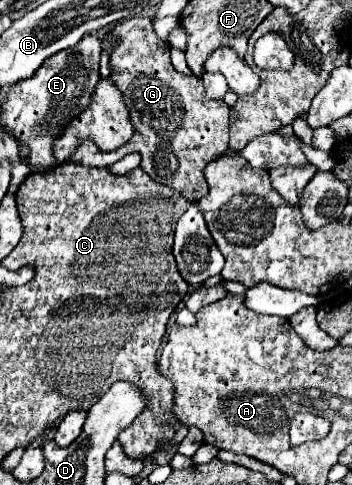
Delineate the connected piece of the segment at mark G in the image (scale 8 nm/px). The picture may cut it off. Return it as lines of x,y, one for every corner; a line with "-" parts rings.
131,17
123,23
117,23
113,27
113,33
119,35
121,41
113,47
111,53
111,77
117,83
117,87
123,91
125,103
131,111
135,133
129,139
129,143
109,152
100,151
92,140
85,139
67,159
67,163
73,161
85,167
111,167
115,161
123,159
125,153
139,153
143,157
141,169
145,169
145,173
149,173
153,181
175,189
187,201
199,201
207,193
207,185
203,177
205,165
213,161
213,157
223,155
229,145
229,107
225,105
223,99
209,99
205,95
201,77
183,75
173,69
169,61
169,45
165,41
159,41
149,17

